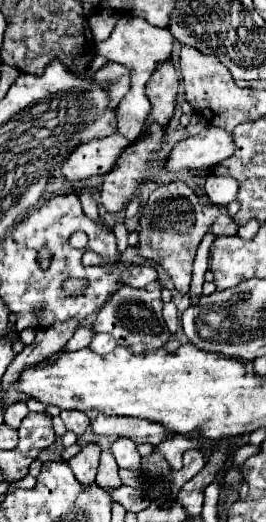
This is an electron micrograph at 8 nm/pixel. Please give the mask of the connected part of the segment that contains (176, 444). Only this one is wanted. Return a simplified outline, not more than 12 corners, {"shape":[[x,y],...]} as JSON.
{"shape":[[171,435],[156,446],[171,471],[183,467],[183,451],[202,447],[202,441],[189,441]]}

